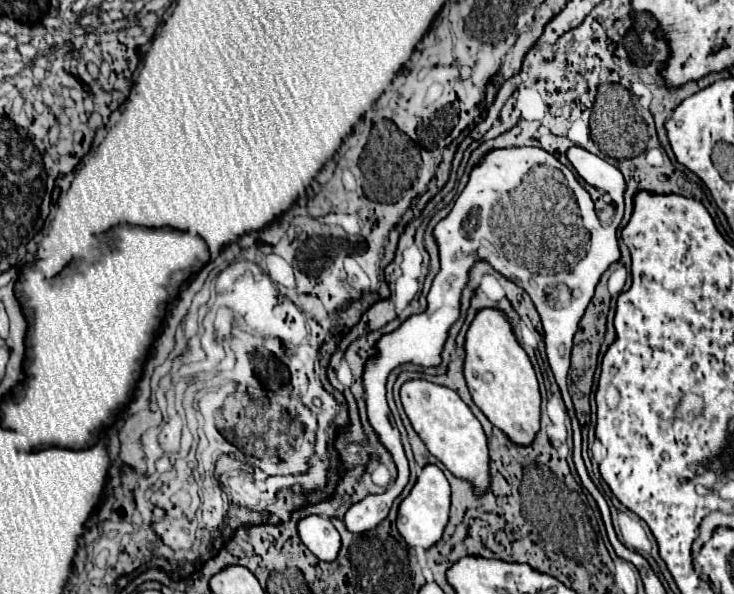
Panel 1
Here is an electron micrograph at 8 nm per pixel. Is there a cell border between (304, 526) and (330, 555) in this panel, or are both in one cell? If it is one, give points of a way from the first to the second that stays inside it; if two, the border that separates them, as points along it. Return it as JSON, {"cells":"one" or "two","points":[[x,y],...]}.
{"cells":"one","points":[[321,538]]}

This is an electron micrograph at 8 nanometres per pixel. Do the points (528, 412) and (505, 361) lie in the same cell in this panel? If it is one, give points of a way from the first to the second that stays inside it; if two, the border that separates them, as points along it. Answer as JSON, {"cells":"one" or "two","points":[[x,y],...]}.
{"cells":"one","points":[[520,387]]}

